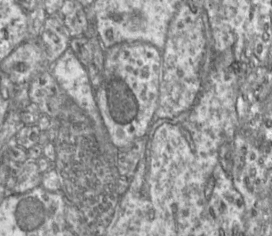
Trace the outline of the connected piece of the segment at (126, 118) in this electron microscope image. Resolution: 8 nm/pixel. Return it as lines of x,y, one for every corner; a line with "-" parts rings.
122,42
119,44
115,44
112,47
107,48
105,50
105,62
104,62
102,82
100,86
97,89
95,89
95,98
96,98
96,102
99,108
100,115
108,131
109,137
113,145
117,149
126,148
131,143
133,143
134,140
138,138
146,138
146,136
148,135
151,122
154,118
156,109
158,108
161,81
162,81
162,51
160,51
154,45
150,43
146,43
146,42

